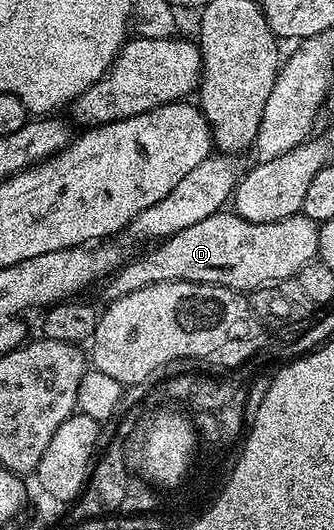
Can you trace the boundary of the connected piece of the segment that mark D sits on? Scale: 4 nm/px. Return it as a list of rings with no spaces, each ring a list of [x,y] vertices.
[[[223,209],[204,217],[189,229],[169,235],[157,244],[155,251],[143,259],[119,266],[101,284],[103,300],[128,297],[136,289],[144,289],[153,283],[164,281],[192,281],[220,285],[239,293],[251,293],[265,283],[292,279],[304,265],[315,262],[318,253],[318,224],[307,215],[296,214],[280,221],[248,221],[235,215],[233,210]]]

